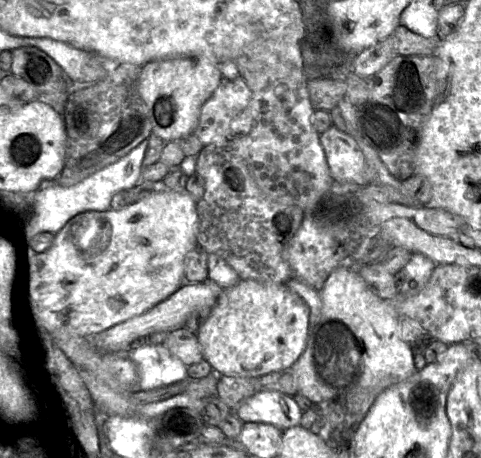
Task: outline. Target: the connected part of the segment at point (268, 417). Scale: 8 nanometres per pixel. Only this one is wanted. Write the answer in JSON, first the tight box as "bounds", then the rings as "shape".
{"bounds":[236,391,303,431],"shape":[[[279,391],[253,394],[239,404],[236,413],[243,423],[267,423],[282,431],[299,425],[303,414],[294,396]]]}

